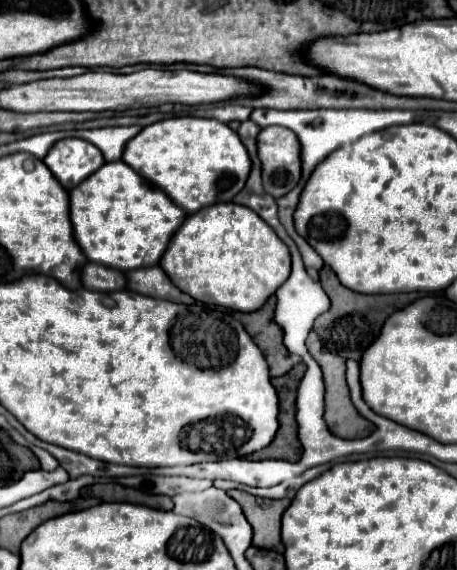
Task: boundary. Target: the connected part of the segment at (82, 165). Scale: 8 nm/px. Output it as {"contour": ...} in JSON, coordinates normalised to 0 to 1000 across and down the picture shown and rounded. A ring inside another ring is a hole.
{"contour":[[[164,240],[125,247],[94,282],[147,335],[230,289],[221,265],[204,251]]]}

